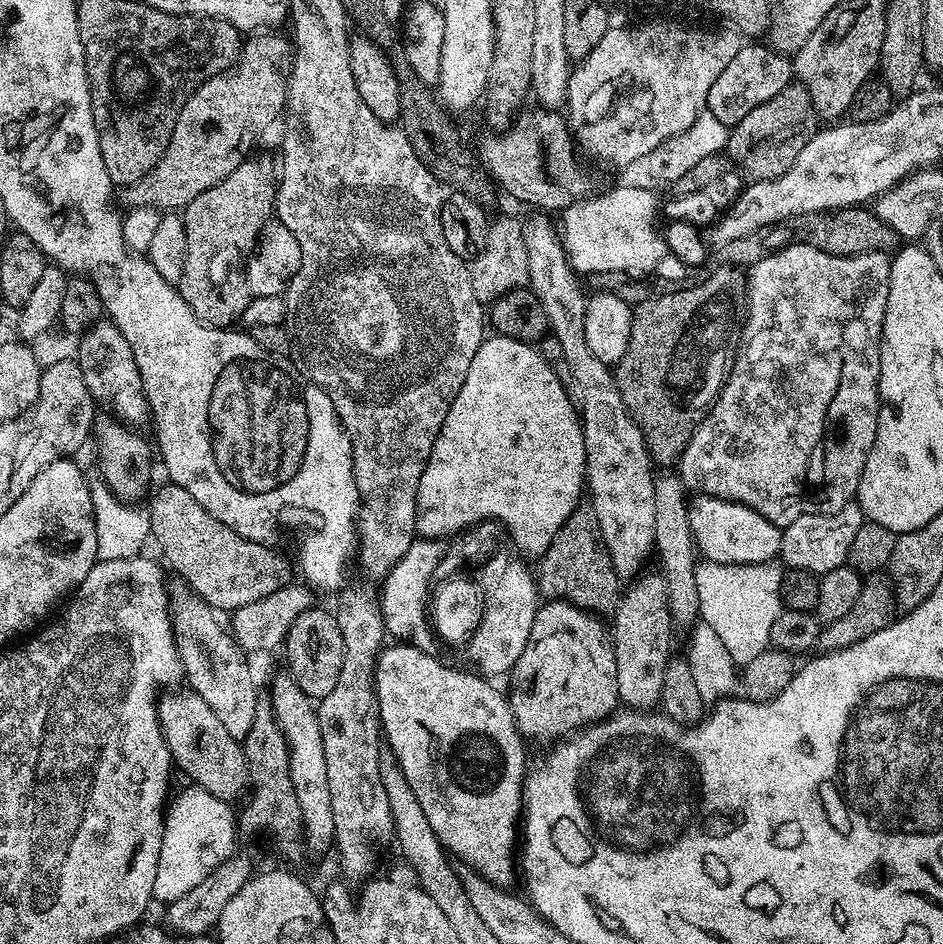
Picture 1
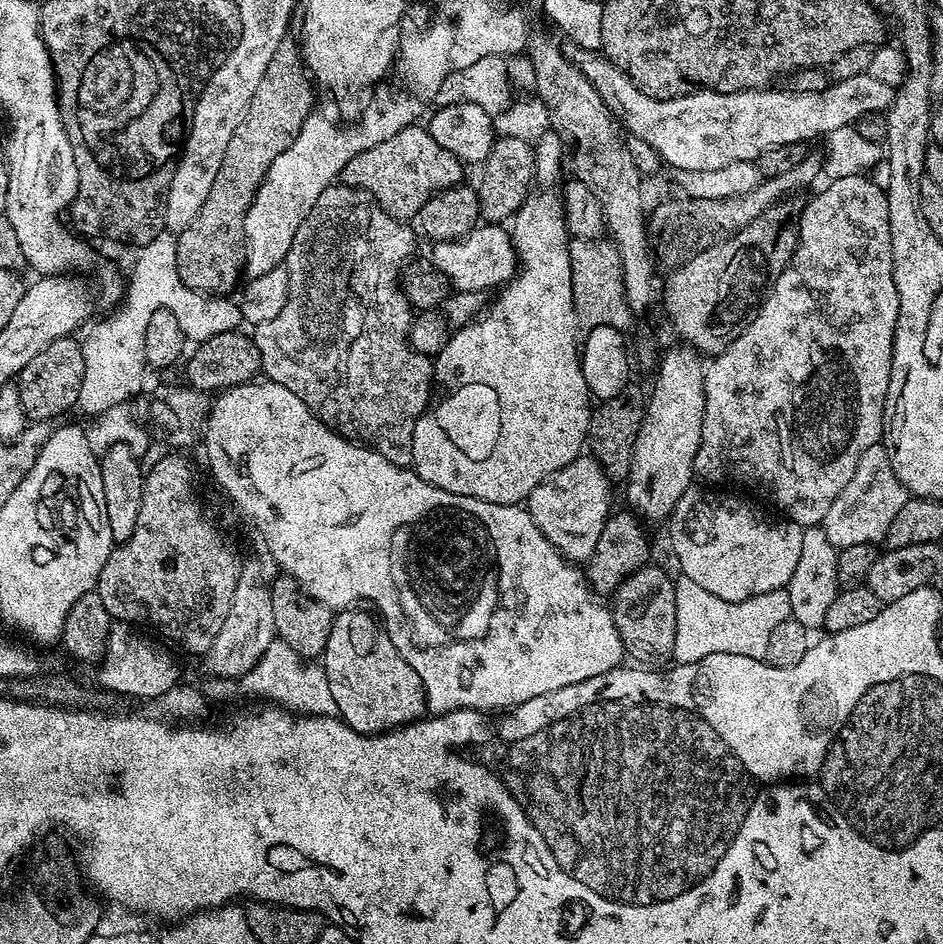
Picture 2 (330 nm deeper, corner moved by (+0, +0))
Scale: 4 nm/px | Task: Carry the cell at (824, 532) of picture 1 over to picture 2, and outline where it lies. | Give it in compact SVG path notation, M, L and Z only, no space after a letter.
M879 442L863 451L853 478L831 503L822 527L837 550L859 544L879 545L886 530L890 530L890 522L894 522L898 510L902 510L909 498L910 493L904 489L898 474L894 472L891 451Z

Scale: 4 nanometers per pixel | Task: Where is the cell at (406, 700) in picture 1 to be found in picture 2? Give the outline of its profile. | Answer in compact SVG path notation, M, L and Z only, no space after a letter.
M340 610L335 613L330 638L326 642L326 650L322 657L322 665L339 719L361 734L391 732L393 728L403 728L406 724L416 723L426 712L422 678L418 678L414 666L410 666L407 655L396 649L399 648L397 641L381 627L377 617L356 611L360 610Z

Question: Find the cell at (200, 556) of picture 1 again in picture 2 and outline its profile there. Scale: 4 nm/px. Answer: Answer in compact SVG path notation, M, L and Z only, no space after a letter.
M172 455L176 456L164 456L152 469L147 469L138 526L134 526L134 534L130 534L128 540L113 547L110 558L106 558L106 566L102 566L102 574L98 574L94 591L98 598L102 598L113 621L140 626L145 620L150 627L161 632L159 635L165 641L173 640L188 652L203 654L210 650L214 638L218 638L218 630L222 630L222 622L226 622L226 614L230 614L230 602L234 602L234 586L238 586L242 560L224 541L222 533L212 532L216 524L208 517L196 493L196 476L184 457L187 455Z

